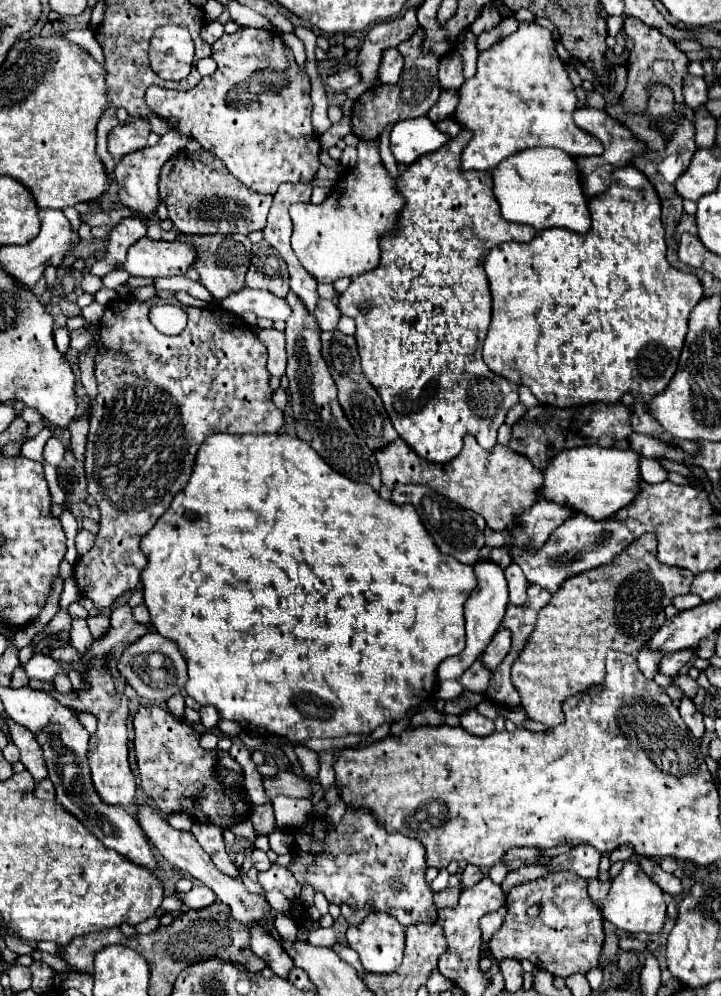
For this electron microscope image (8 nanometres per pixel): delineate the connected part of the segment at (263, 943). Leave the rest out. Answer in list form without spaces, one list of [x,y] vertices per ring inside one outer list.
[[[269,909],[265,913],[265,923],[251,923],[249,931],[251,931],[251,951],[261,957],[275,975],[285,977],[287,979],[287,971],[293,967],[291,957],[287,955],[287,951],[281,947],[281,943],[271,935],[271,927],[273,921],[277,917],[275,909]]]

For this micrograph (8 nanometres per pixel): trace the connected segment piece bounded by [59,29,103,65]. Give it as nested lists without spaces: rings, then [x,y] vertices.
[[[81,29],[81,31],[65,31],[65,33],[59,33],[61,37],[81,45],[83,49],[87,49],[101,65],[103,65],[103,53],[99,51],[99,43],[95,43],[95,33],[91,29]]]

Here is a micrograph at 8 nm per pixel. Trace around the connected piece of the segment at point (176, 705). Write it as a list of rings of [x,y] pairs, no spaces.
[[[173,695],[169,701],[167,701],[167,709],[169,713],[175,717],[175,719],[183,719],[183,713],[185,713],[185,701],[181,695]]]

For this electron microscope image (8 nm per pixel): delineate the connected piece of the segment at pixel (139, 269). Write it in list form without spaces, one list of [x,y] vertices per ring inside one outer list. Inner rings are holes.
[[[141,237],[127,253],[127,269],[139,277],[173,277],[185,275],[197,259],[197,247],[191,241],[155,241]]]

